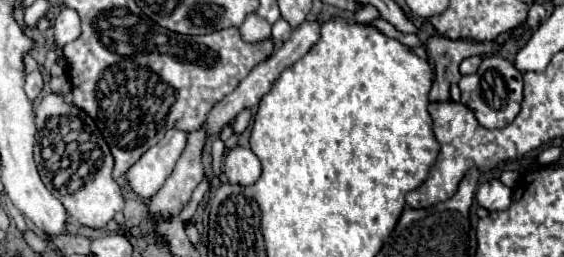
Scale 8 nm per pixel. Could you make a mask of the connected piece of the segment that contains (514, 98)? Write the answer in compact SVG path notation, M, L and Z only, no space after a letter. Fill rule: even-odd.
M499 55L483 57L477 73L461 77L459 89L461 89L461 103L467 105L475 113L477 121L485 129L507 127L517 117L517 113L521 109L523 77L521 77L521 73L517 73L513 63L509 63L507 59L503 59Z

